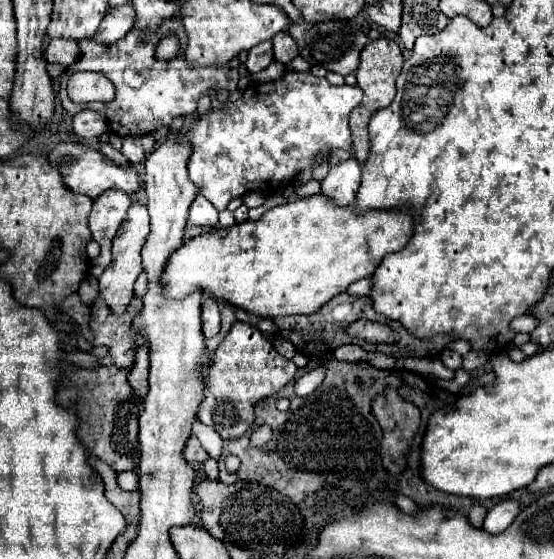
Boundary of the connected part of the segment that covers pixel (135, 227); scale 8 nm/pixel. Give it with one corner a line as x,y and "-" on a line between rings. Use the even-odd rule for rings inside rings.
134,202
128,208
128,214
124,218
124,222
120,224
114,240
112,240
112,262
106,268
106,272
98,278
100,282
100,296
106,300
106,304
112,308
112,312
122,314
134,294
134,282
138,278
138,274
142,272
142,264
140,264
140,248
144,246
146,238
150,234
150,216
148,216
148,206

